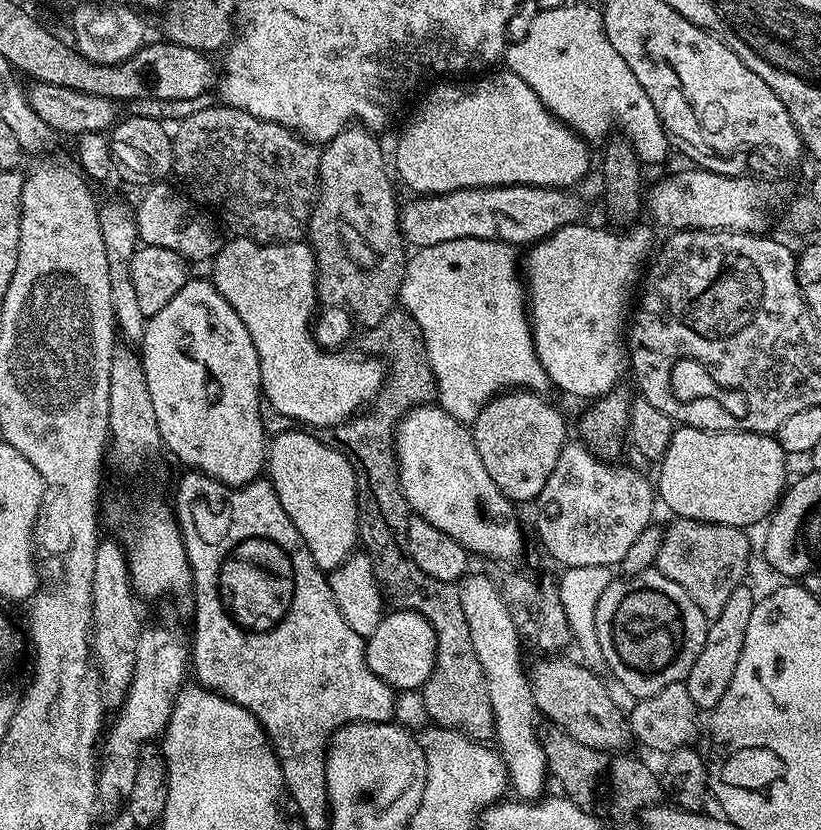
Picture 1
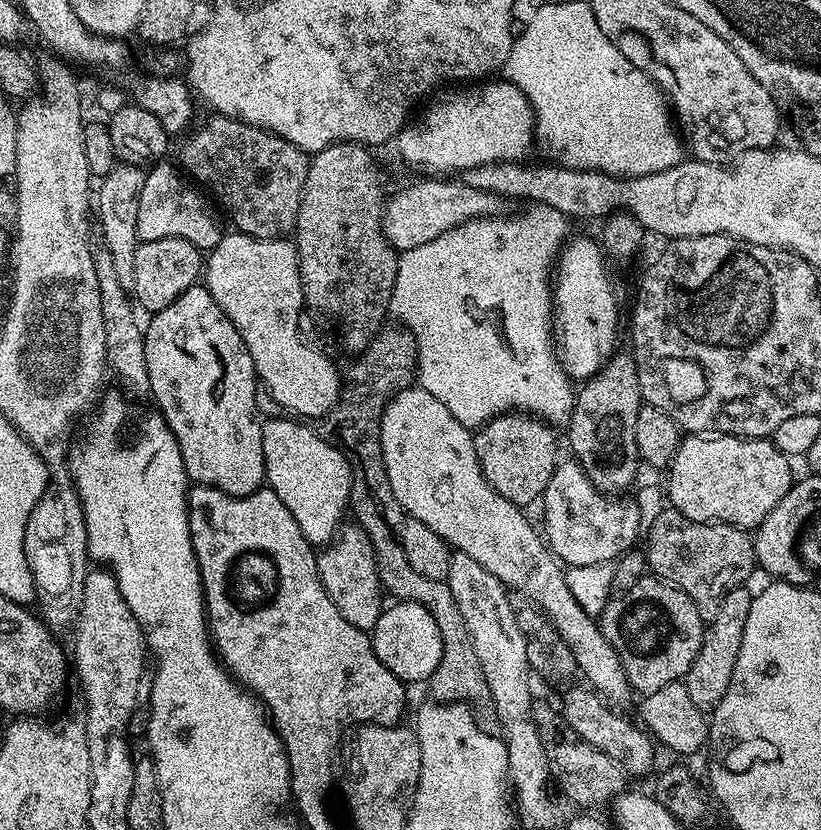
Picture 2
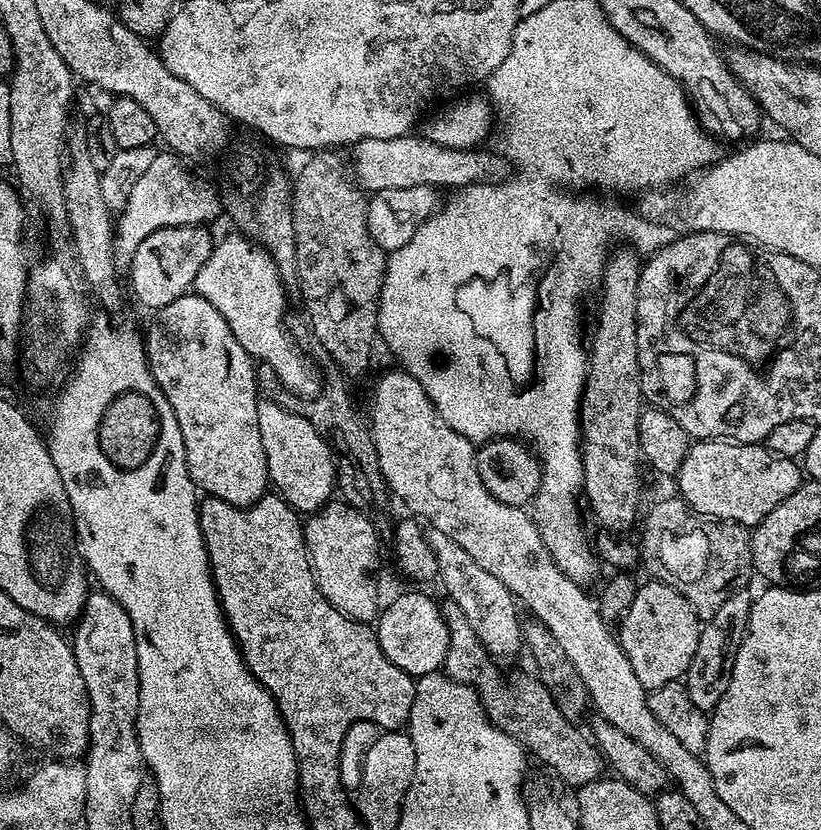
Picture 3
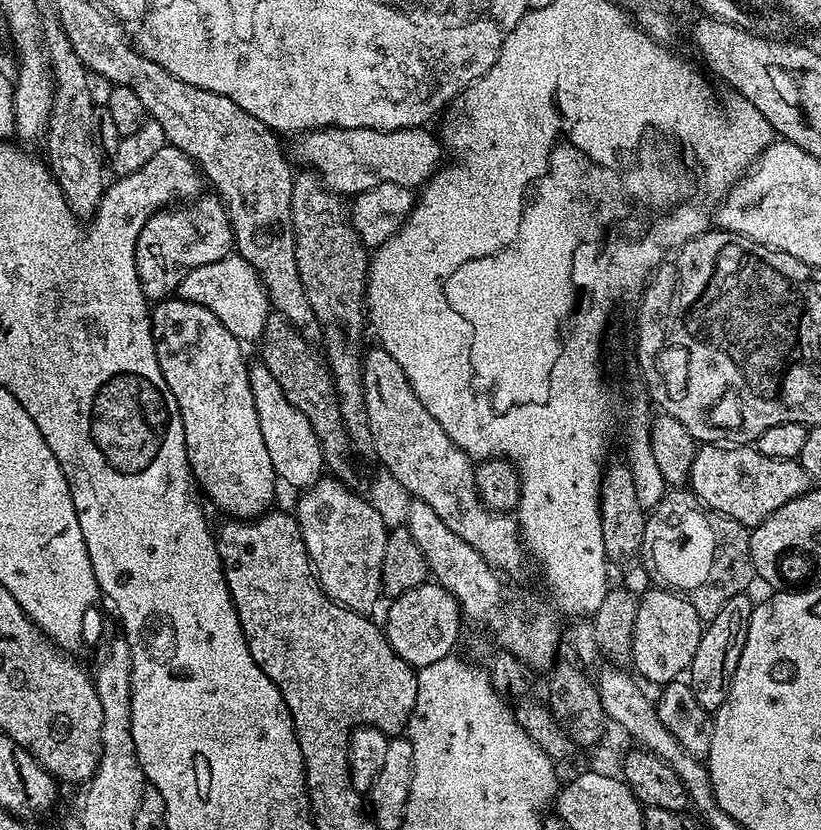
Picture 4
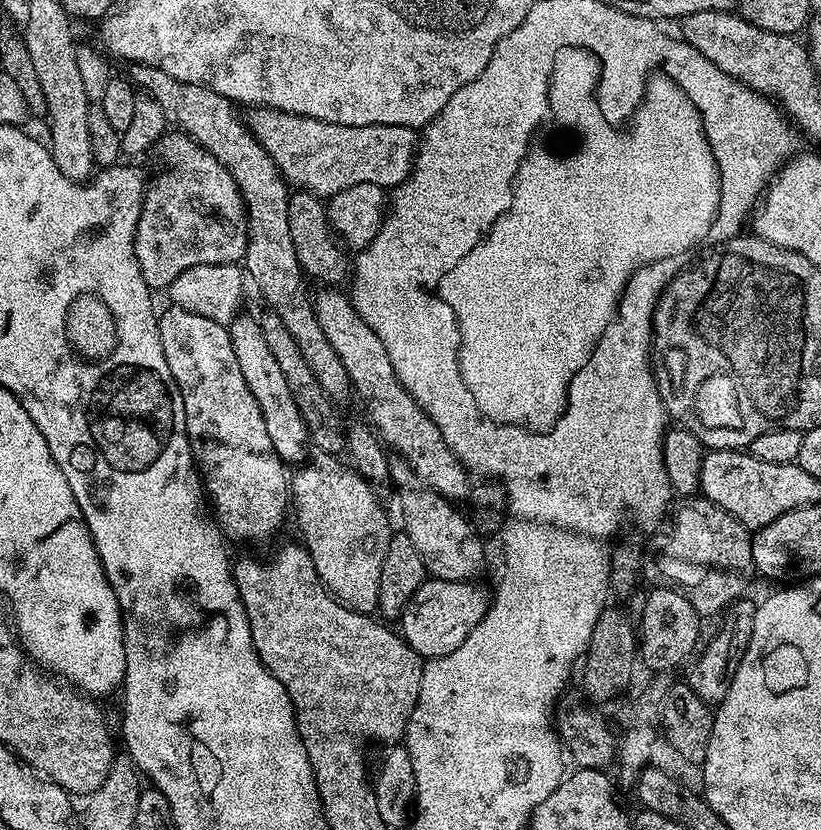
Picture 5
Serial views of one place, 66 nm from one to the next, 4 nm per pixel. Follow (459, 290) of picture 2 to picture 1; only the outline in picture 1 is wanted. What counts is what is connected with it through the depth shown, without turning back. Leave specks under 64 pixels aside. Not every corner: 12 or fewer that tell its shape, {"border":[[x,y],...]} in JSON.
{"border":[[466,238],[407,257],[439,407],[547,393],[517,249]]}

